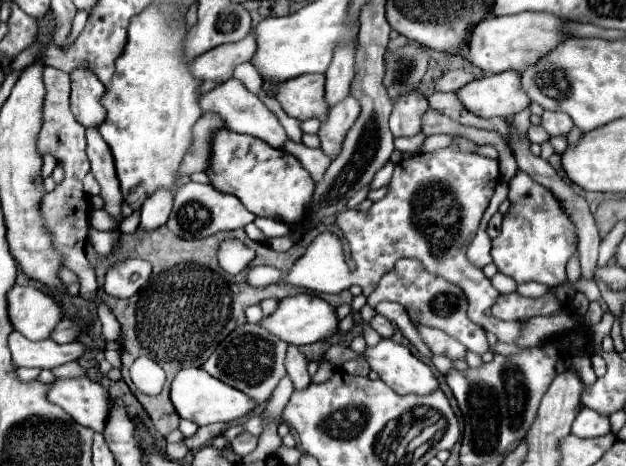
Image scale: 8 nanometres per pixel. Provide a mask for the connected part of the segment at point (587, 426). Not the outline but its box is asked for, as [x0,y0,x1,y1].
[572,408,610,436]

